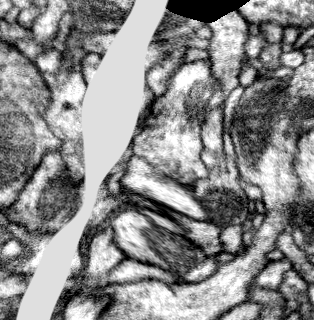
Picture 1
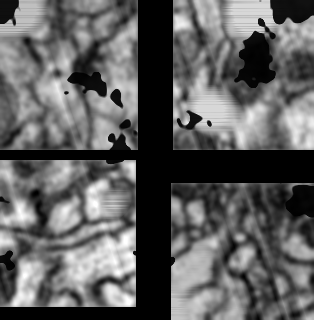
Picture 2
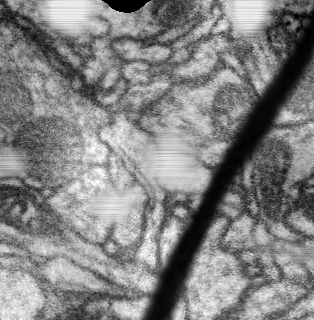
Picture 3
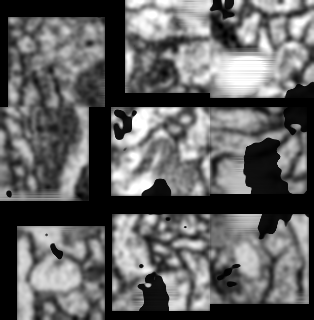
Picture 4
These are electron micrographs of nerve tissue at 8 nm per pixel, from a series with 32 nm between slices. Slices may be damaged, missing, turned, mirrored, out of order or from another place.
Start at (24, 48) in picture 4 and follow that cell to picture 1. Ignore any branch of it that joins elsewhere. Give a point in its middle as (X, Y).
(293, 59)

